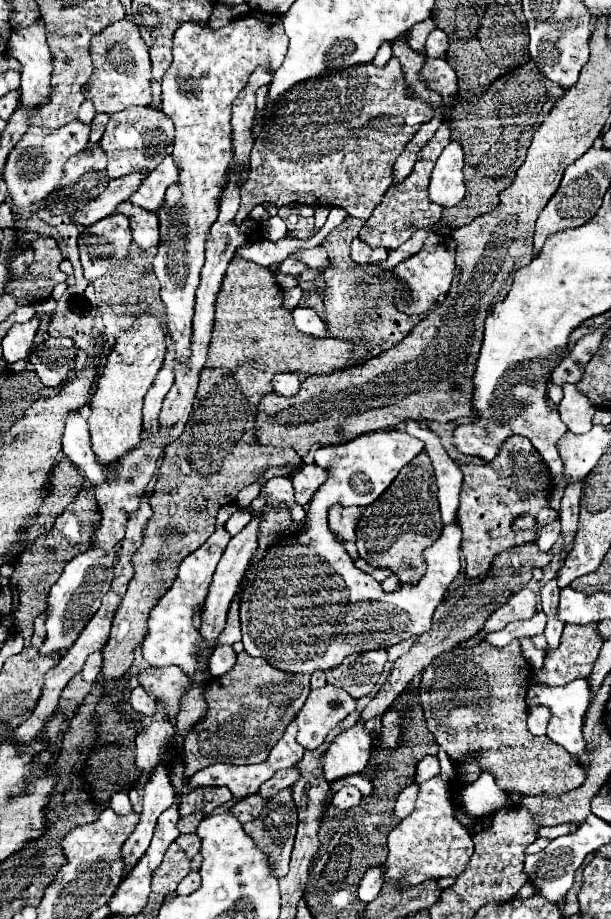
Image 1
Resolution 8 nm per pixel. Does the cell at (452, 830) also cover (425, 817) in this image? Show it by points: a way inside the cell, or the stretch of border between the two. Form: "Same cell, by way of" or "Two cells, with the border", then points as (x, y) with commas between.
Same cell, by way of (435, 831)

